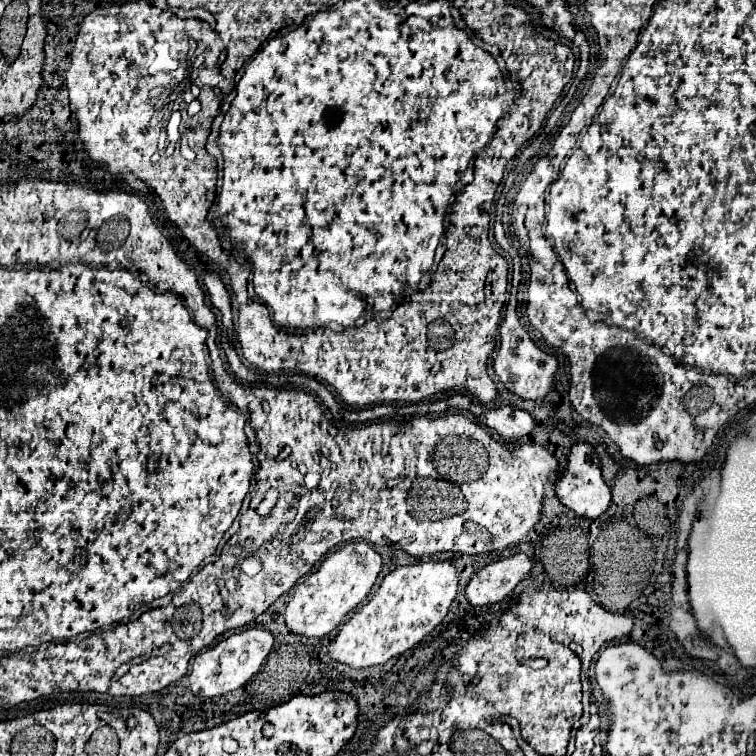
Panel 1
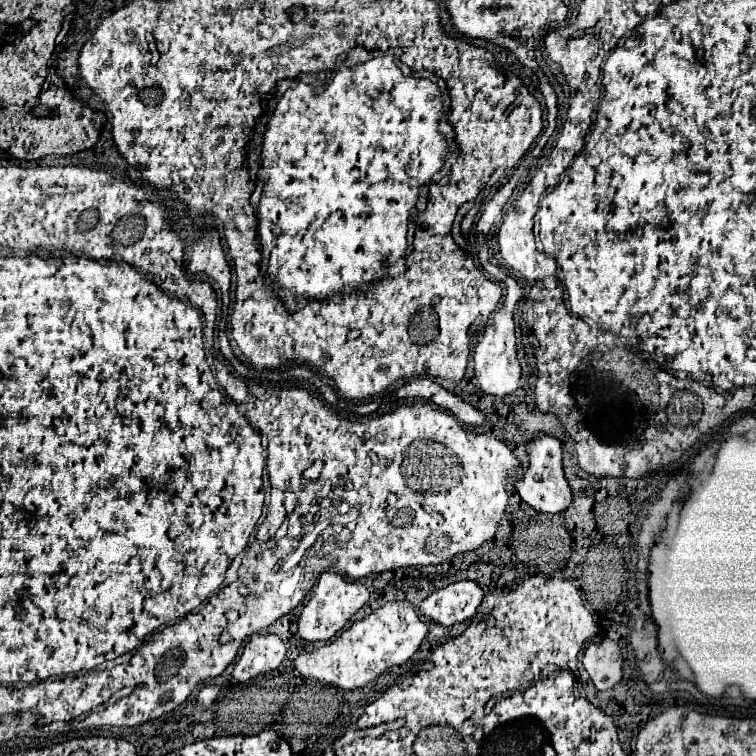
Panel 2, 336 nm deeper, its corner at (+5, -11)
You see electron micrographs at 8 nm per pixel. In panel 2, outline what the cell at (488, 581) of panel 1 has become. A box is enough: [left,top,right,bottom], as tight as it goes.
[420,581,484,625]

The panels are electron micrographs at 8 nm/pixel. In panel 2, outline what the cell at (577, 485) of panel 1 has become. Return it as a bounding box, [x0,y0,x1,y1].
[516,435,572,513]

